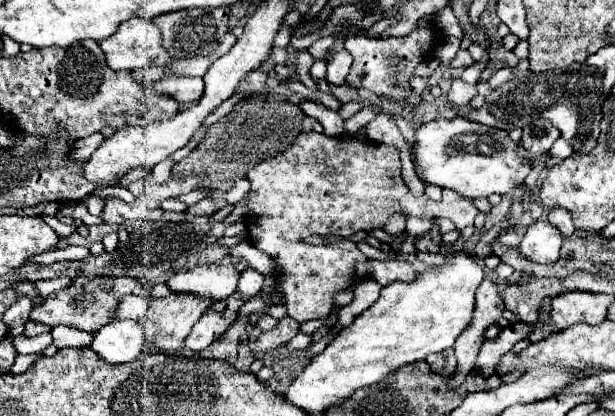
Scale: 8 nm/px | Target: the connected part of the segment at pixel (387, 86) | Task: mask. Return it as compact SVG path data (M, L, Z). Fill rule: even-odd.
M415 28L403 38L347 38L345 48L353 56L353 66L347 82L357 90L365 88L379 96L387 96L397 100L399 104L405 104L407 96L411 94L409 78L413 76L415 66L435 50L437 40L439 36L435 28Z

